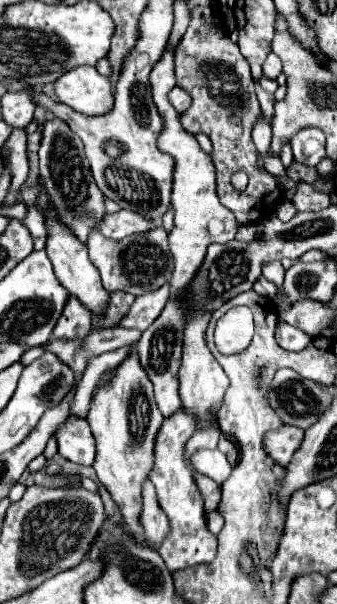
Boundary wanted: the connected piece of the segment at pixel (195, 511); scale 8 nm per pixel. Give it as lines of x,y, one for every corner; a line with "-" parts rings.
176,410
170,418
164,418
158,430
158,438
154,442
154,466
150,470
150,480
156,486
160,506
170,518
170,526
172,526
172,532
168,534
168,538
162,544
162,550
158,552
164,558
166,568
170,572
176,572
180,568
190,568
196,564
204,564
204,562
212,562
216,556
216,548
218,548
216,536
208,532
202,496
194,484
192,470
184,464
184,458
182,458
184,444
192,434
194,434
192,416
188,416
184,410

